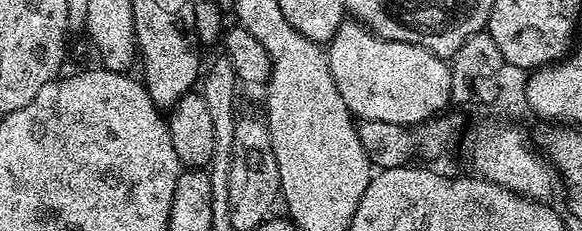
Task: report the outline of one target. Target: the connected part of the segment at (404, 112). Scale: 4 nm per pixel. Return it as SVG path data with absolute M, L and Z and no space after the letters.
M345 25L333 36L327 45L329 70L335 79L343 103L347 103L349 112L361 121L379 123L399 123L400 125L419 125L440 114L445 104L450 104L451 73L446 58L436 57L431 51L415 43L388 41L368 29L357 25Z

